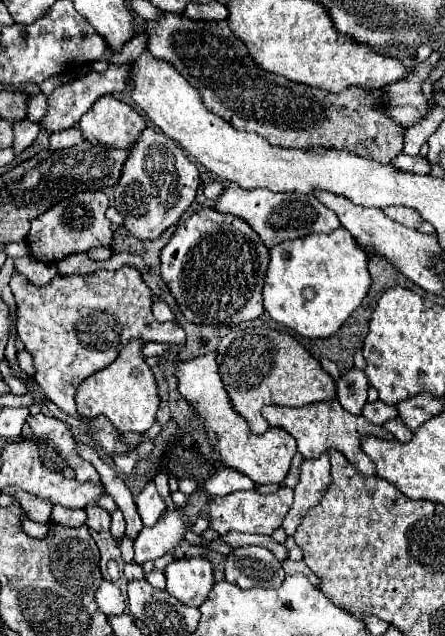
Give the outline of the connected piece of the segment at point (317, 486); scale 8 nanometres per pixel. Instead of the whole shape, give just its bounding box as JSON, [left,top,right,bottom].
[282,453,332,535]

